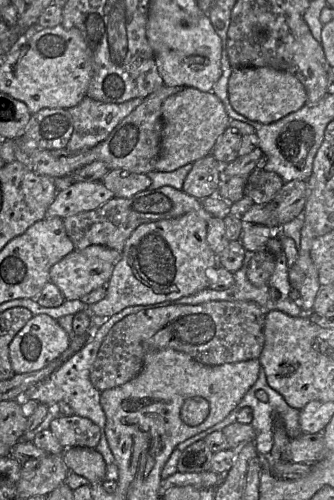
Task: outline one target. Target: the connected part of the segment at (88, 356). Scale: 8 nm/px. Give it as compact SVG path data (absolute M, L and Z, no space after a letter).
M164 301L155 304L130 306L124 308L122 311L112 315L107 319L101 319L102 324L98 328L93 340L90 343L88 343L80 351L75 353L71 358L69 358L65 363L63 363L57 370L55 370L51 375L49 375L37 386L28 389L26 395L22 397L20 401L24 401L25 399L31 399L39 403L46 404L49 407L48 414L46 415L42 423L36 428L36 434L42 430L49 429L51 421L61 415L58 411L58 403L60 401L64 401L73 408L74 415L88 418L94 423L96 423L99 426L100 430L103 430L104 437L106 437L106 415L100 404L101 392L97 390L90 381L91 367L96 359L100 345L102 344L104 338L106 337L110 329L127 315L142 310L163 307L167 305L171 305L171 302Z

